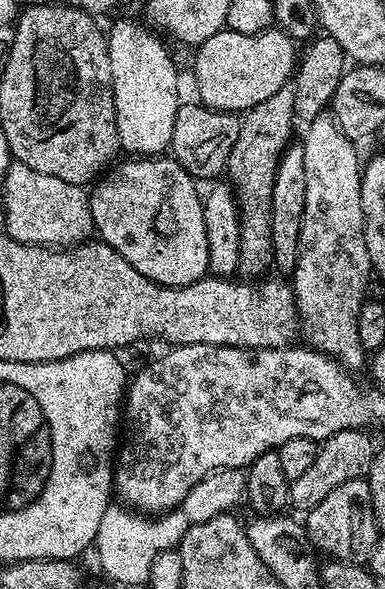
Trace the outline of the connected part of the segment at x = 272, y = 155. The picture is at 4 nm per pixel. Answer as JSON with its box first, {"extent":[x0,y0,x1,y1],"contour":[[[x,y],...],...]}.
{"extent":[226,89,297,276],"contour":[[[287,89],[279,90],[270,100],[258,104],[243,115],[240,135],[232,149],[226,171],[234,187],[240,220],[240,269],[244,276],[264,276],[272,260],[272,185],[276,163],[289,145],[297,99],[288,98]]]}

